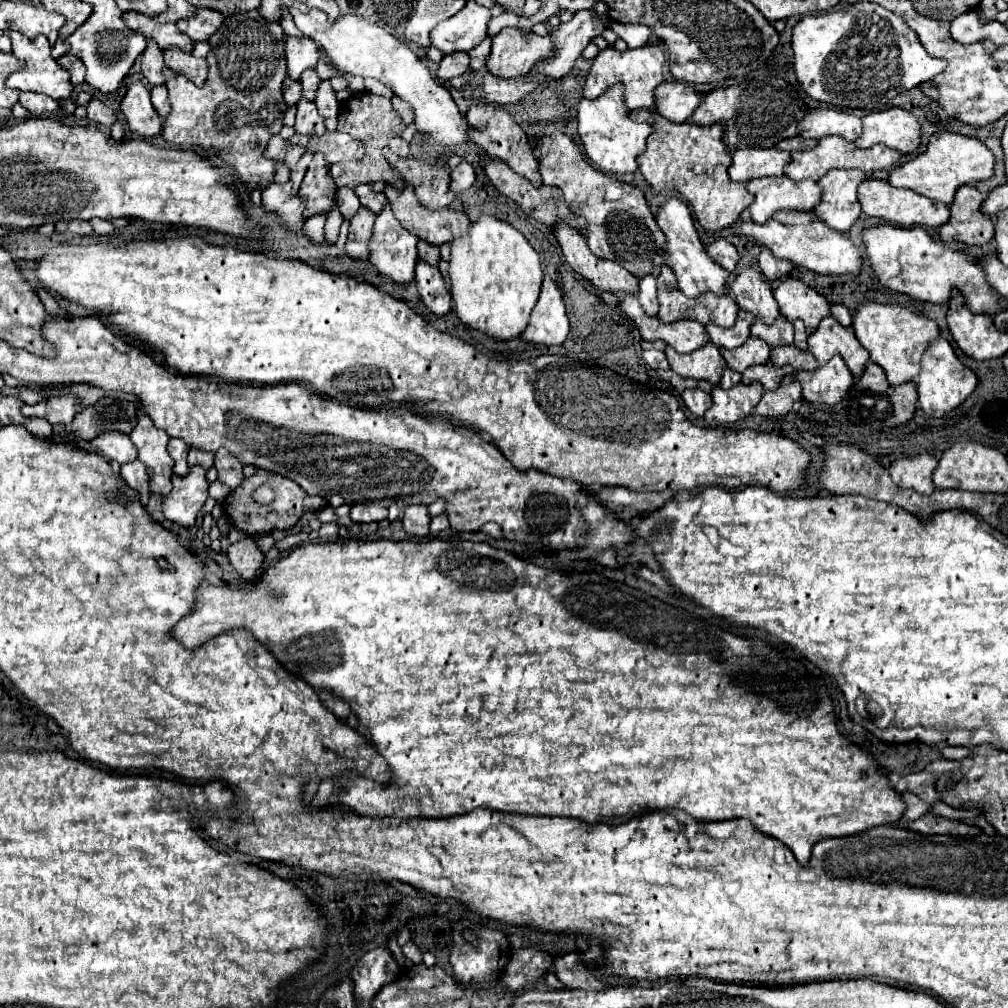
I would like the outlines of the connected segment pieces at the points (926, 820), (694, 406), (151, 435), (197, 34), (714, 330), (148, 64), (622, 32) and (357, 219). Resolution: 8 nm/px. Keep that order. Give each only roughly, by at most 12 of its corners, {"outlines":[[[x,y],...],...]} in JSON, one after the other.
{"outlines":[[[926,813],[908,823],[912,831],[934,835],[978,835],[982,829]],[[686,389],[682,401],[690,413],[704,417],[712,405],[710,393]],[[138,413],[130,433],[148,467],[150,491],[166,495],[172,477],[168,435]],[[198,9],[192,19],[178,21],[194,41],[208,41],[224,21],[222,13]],[[740,311],[736,325],[706,325],[710,341],[736,349],[750,337],[754,315]],[[148,41],[142,53],[142,75],[152,85],[176,77],[164,65],[162,49]],[[596,15],[628,47],[646,45],[650,29],[646,25],[624,25],[608,15]],[[360,207],[350,219],[346,253],[368,259],[376,215]]]}

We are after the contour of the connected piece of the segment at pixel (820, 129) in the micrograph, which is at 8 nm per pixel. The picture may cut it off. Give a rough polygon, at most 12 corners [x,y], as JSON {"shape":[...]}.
{"shape":[[810,109],[800,137],[838,135],[856,141],[860,117],[838,109]]}

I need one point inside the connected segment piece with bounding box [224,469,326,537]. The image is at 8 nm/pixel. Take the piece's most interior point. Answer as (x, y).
(255, 520)

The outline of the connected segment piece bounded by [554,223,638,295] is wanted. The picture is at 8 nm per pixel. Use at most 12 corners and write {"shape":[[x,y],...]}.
{"shape":[[578,231],[554,233],[566,263],[608,293],[636,293],[638,279],[616,261],[598,259]]}

